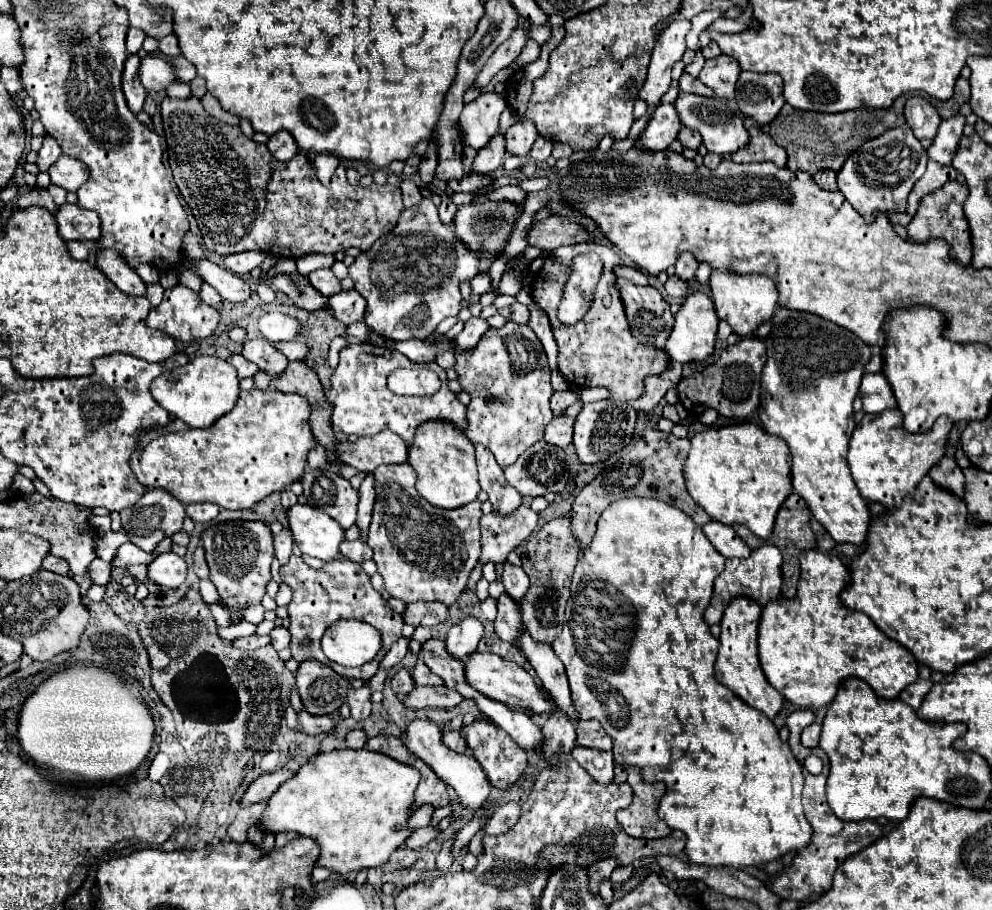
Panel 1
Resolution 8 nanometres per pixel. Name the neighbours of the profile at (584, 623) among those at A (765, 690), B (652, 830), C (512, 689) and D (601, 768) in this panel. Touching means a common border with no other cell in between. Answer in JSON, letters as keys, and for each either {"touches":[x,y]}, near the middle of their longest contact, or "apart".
{"A":{"touches":[730,689]},"B":{"touches":[661,817]},"C":"apart","D":{"touches":[613,757]}}

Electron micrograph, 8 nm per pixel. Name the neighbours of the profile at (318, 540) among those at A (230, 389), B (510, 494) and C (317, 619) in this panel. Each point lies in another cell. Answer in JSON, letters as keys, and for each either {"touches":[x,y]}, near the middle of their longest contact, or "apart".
{"A":"apart","B":"apart","C":{"touches":[333,559]}}

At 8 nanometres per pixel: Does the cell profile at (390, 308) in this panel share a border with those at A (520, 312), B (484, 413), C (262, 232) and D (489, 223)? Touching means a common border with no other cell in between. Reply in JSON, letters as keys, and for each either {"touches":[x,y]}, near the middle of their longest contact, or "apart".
{"A":"apart","B":"apart","C":{"touches":[385,233]},"D":{"touches":[463,241]}}

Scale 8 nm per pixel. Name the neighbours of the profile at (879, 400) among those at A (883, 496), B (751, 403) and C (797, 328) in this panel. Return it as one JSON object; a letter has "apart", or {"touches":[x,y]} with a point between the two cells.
{"A":{"touches":[881,411]},"B":"apart","C":{"touches":[860,383]}}

